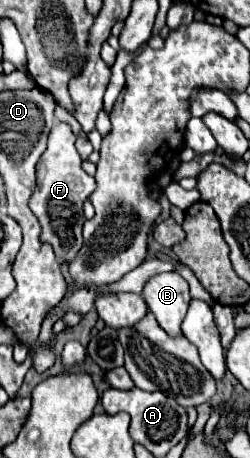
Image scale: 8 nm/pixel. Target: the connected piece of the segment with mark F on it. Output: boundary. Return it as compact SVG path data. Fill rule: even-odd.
M57 123L49 133L45 153L37 163L37 191L29 199L29 207L41 225L41 243L49 243L59 263L71 263L83 243L83 203L93 193L95 181L81 169L81 157L75 149L75 135L67 123Z

